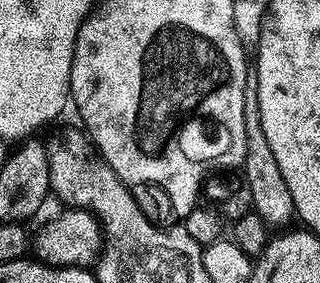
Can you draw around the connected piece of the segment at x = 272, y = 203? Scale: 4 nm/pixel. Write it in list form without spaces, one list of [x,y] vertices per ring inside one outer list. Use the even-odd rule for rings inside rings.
[[[255,69],[248,70],[245,85],[245,157],[241,174],[251,194],[251,205],[256,215],[269,225],[287,223],[295,215],[293,196],[289,194],[289,185],[285,185],[285,176],[273,157],[273,149],[269,149],[269,140],[265,138],[265,129],[261,129],[261,101],[258,100],[258,73]]]

